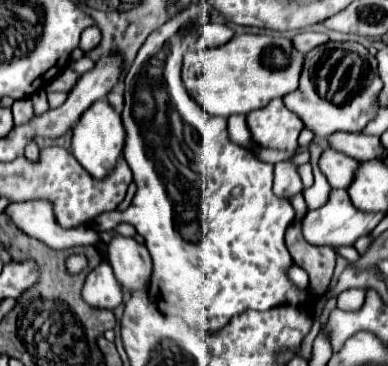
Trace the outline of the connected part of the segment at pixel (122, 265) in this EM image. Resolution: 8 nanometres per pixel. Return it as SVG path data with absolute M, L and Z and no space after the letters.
M116 234L108 242L108 262L126 290L142 290L150 282L152 260L144 244Z

